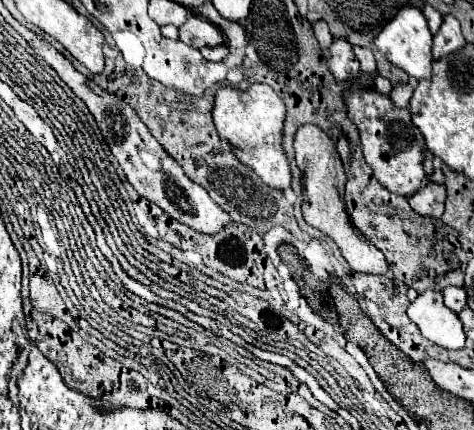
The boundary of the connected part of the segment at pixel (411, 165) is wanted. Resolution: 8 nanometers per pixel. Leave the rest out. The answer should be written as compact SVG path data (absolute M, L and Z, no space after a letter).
M366 87L346 89L344 101L348 107L348 119L358 127L364 159L372 167L376 179L392 193L404 197L416 193L426 181L422 165L426 155L426 143L424 135L420 135L420 129L412 123L410 109L398 109L388 95Z

